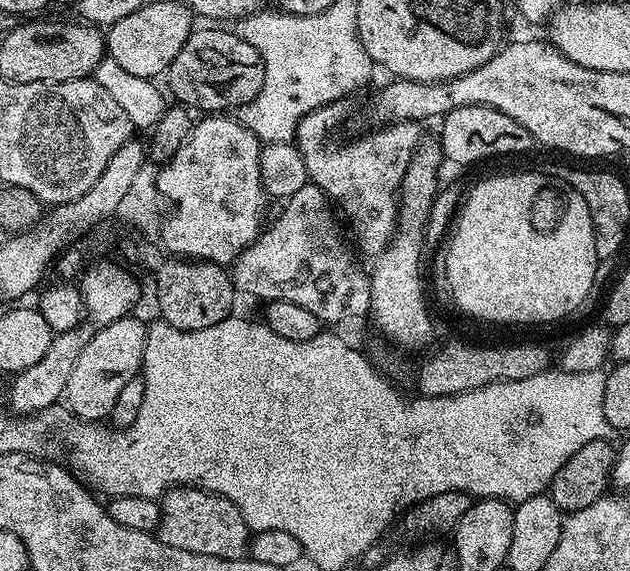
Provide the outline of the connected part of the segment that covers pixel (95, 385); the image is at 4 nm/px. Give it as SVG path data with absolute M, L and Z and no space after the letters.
M136 315L114 319L114 323L99 326L93 332L92 338L86 343L86 347L82 347L82 355L78 355L78 363L74 363L74 371L70 371L70 379L64 388L63 400L73 417L79 417L82 421L95 421L97 423L111 418L114 403L117 401L122 387L126 387L126 383L130 383L130 379L134 379L141 372L147 338L148 325L145 322L140 322Z

